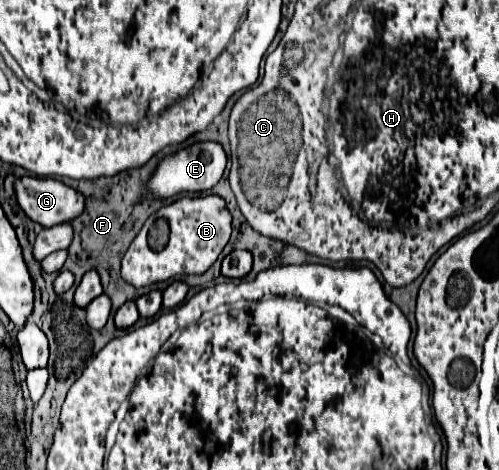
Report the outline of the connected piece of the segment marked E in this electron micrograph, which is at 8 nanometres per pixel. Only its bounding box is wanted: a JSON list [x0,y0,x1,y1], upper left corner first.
[148,141,226,199]

